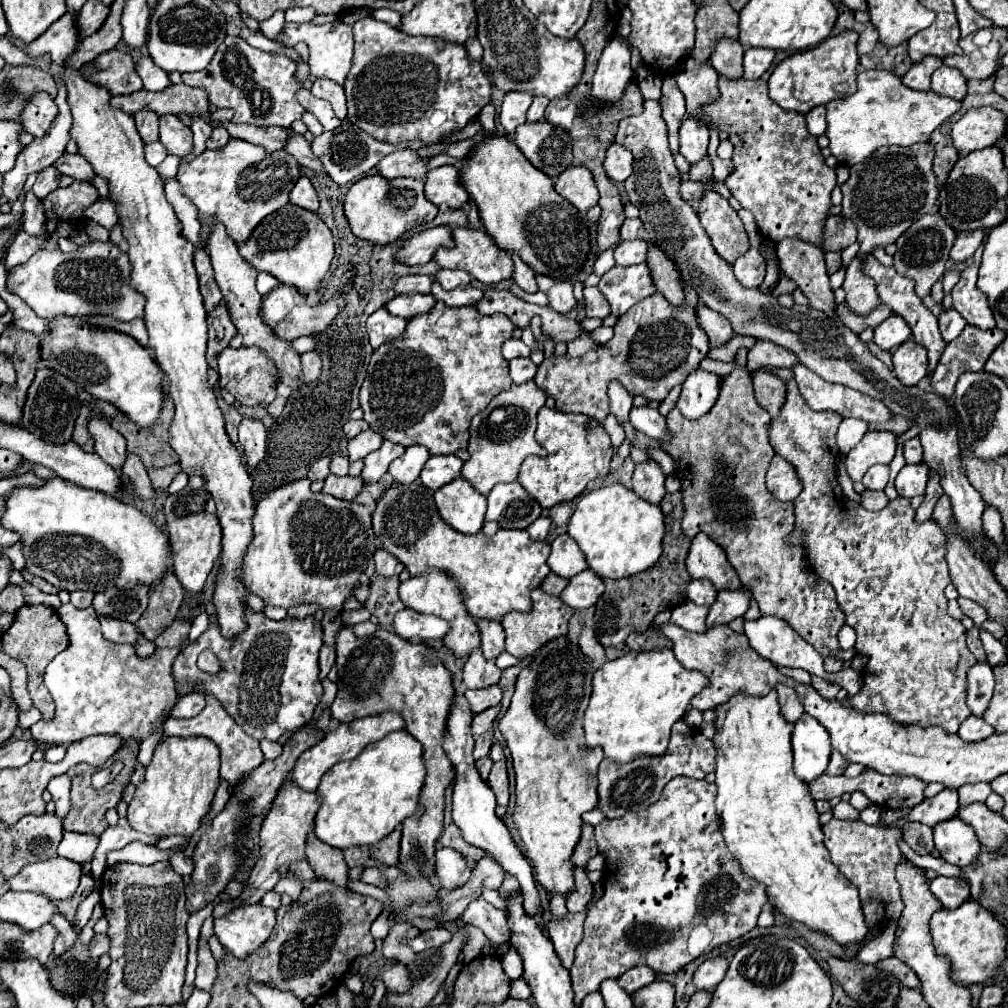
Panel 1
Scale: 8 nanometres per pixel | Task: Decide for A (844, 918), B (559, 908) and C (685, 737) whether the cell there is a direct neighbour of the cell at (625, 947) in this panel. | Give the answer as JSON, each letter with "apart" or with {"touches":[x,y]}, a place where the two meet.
{"A":{"touches":[731,852]},"B":"apart","C":{"touches":[659,796]}}

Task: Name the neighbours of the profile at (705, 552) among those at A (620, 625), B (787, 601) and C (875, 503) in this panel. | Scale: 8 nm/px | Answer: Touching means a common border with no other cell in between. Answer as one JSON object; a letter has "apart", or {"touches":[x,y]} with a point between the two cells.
{"A":{"touches":[684,561]},"B":{"touches":[725,553]},"C":"apart"}

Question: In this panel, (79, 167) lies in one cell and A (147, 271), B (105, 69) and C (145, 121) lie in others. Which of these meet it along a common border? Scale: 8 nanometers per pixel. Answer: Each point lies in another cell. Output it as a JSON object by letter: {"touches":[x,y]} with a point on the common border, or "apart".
{"A":{"touches":[87,161]},"B":"apart","C":"apart"}

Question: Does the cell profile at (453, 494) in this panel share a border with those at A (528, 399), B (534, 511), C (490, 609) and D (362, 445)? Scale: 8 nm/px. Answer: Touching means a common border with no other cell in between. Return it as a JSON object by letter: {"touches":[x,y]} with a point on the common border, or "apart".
{"A":{"touches":[471,486]},"B":{"touches":[486,508]},"C":{"touches":[448,523]},"D":"apart"}

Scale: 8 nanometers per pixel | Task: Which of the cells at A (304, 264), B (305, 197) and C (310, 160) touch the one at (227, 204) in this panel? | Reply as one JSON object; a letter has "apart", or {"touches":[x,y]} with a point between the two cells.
{"A":{"touches":[261,220]},"B":{"touches":[293,187]},"C":{"touches":[292,156]}}

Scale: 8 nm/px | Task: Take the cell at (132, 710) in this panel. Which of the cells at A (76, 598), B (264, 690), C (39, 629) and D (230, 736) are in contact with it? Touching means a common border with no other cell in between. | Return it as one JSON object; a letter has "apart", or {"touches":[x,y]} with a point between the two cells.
{"A":{"touches":[78,607]},"B":{"touches":[173,675]},"C":{"touches":[49,662]},"D":{"touches":[164,723]}}

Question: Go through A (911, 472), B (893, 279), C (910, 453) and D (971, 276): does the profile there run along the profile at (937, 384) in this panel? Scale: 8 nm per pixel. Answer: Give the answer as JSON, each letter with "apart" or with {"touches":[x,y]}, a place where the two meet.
{"A":"apart","B":{"touches":[938,361]},"C":"apart","D":{"touches":[979,327]}}

